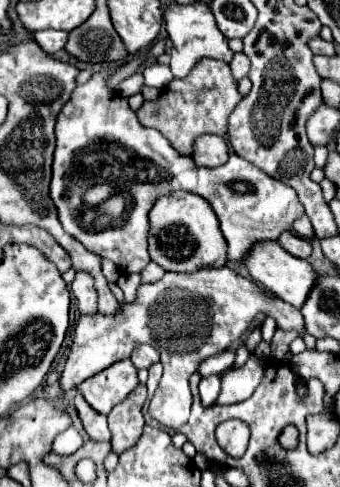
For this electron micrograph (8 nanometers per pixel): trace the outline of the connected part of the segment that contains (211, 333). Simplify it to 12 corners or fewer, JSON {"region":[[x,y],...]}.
{"region":[[226,265],[166,273],[116,315],[80,317],[70,391],[150,343],[164,371],[148,412],[178,429],[190,375],[258,313],[304,317]]}

